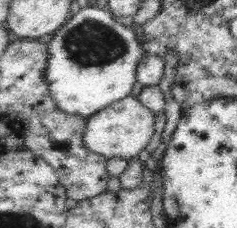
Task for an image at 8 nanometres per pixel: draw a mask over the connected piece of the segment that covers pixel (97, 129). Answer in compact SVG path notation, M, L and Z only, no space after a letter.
M137 94L125 97L88 118L89 125L84 133L85 146L109 159L137 159L139 153L151 143L155 133L155 115L155 112L143 105Z

